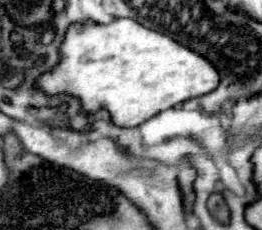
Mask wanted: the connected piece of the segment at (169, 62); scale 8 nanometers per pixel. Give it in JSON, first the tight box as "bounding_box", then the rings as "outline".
{"bounding_box":[35,18,219,128],"outline":[[[115,18],[109,24],[69,24],[59,46],[57,66],[35,82],[47,96],[69,94],[77,98],[83,114],[105,108],[111,122],[121,128],[139,126],[189,98],[209,94],[217,84],[219,74],[209,60],[129,18]]]}

